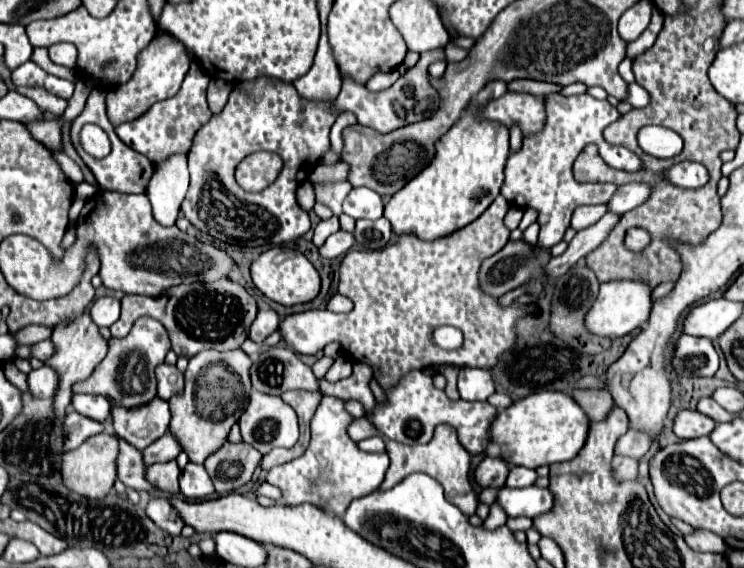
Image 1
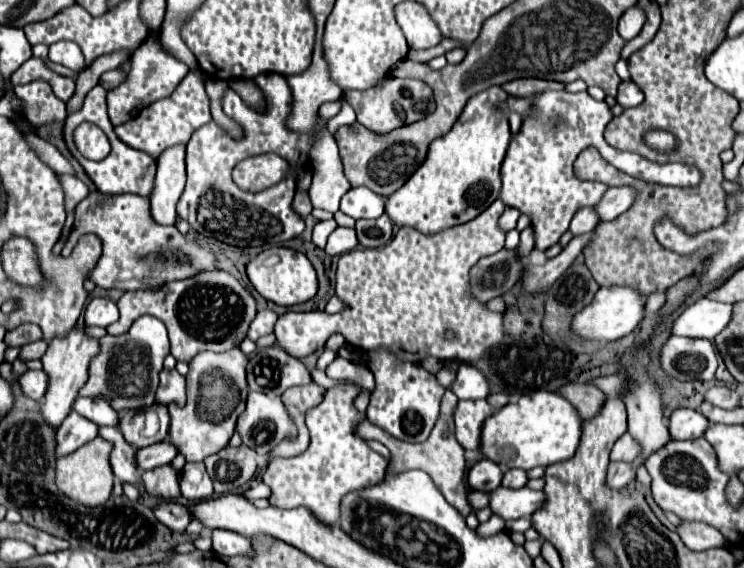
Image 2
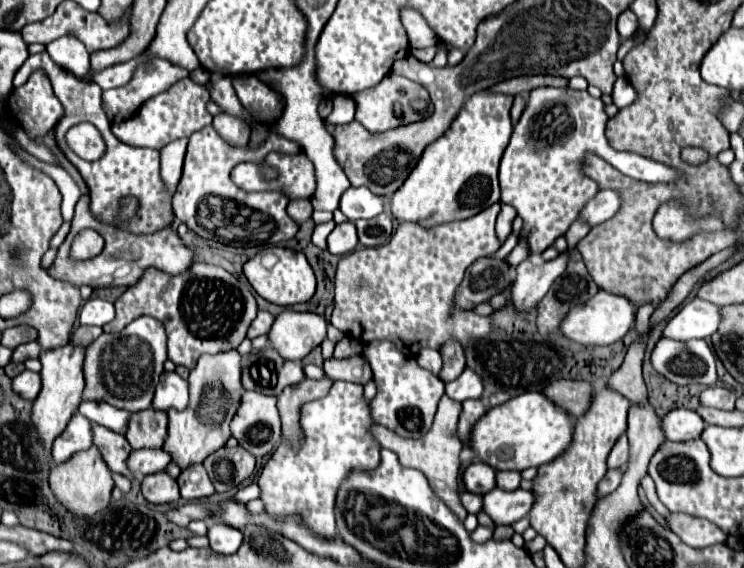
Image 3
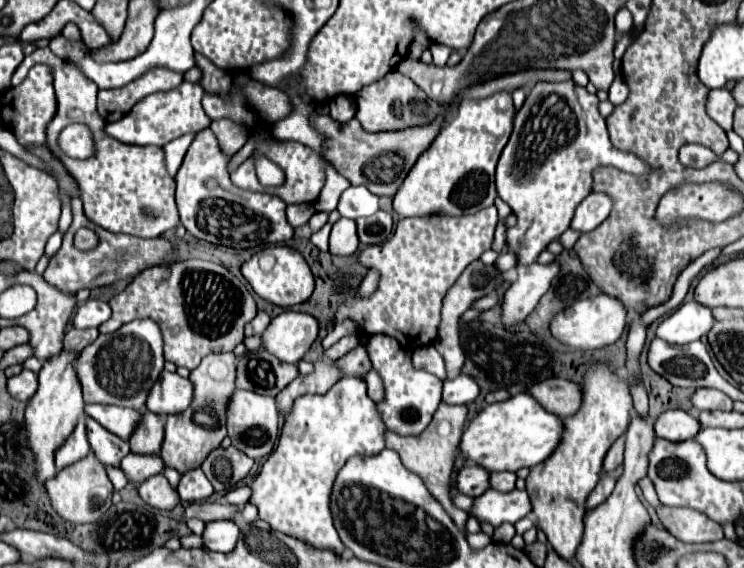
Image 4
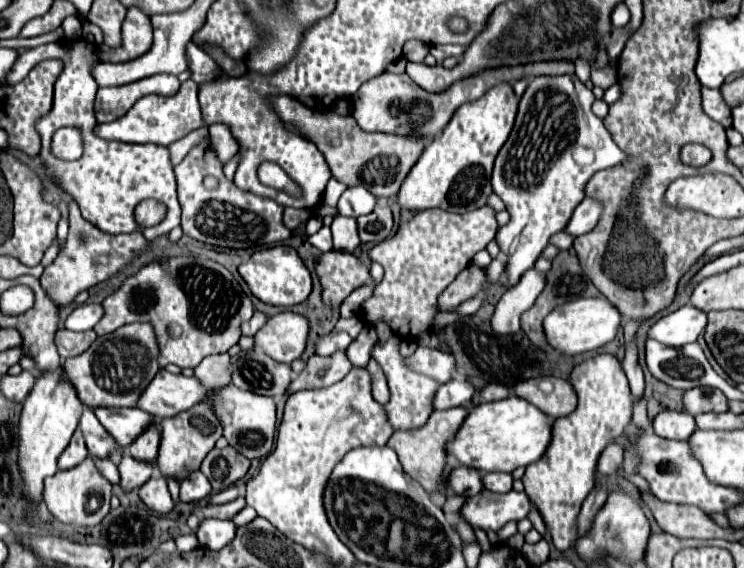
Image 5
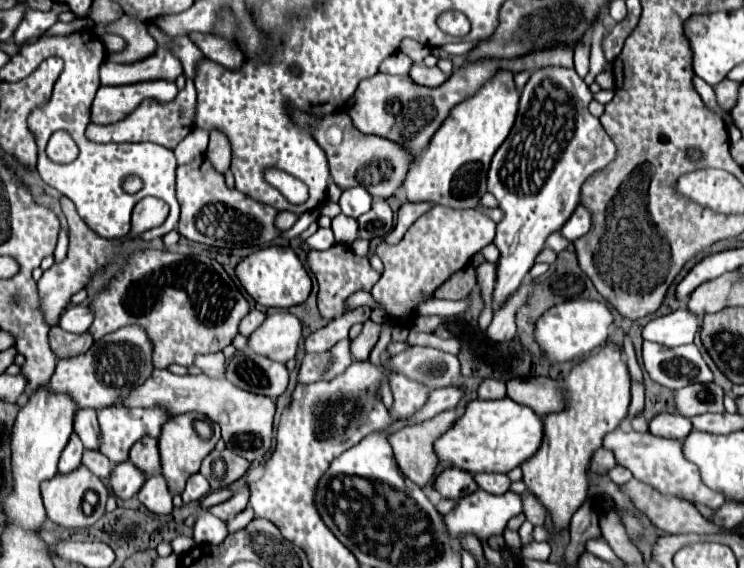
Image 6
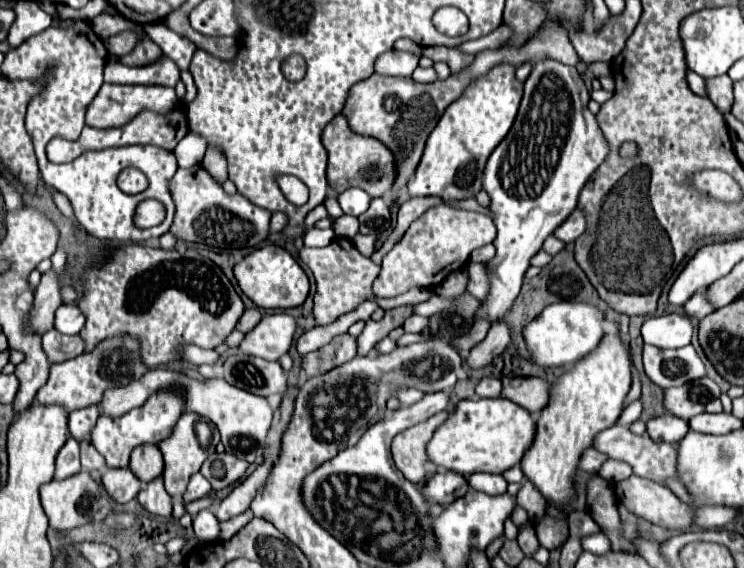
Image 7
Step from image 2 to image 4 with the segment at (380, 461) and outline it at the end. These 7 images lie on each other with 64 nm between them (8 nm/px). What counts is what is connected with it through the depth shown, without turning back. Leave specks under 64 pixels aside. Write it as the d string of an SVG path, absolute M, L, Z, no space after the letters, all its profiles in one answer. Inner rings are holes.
M340 378L324 396L302 396L300 400L296 400L290 416L282 426L276 450L264 462L258 478L254 478L254 482L250 484L250 502L258 506L260 518L264 518L274 530L286 532L294 538L304 536L304 540L316 544L318 548L344 552L344 544L338 538L330 514L332 486L338 472L352 456L376 456L384 450L384 430L386 428L376 412L376 404L366 394L366 382L360 378Z

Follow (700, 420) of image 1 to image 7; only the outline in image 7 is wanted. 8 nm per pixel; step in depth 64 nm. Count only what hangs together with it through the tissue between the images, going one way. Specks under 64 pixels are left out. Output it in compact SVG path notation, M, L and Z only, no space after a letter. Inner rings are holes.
M664 414L660 418L652 418L648 420L648 436L652 436L652 440L660 440L660 442L670 442L670 444L678 444L690 430L688 422L682 418L676 418L674 414Z

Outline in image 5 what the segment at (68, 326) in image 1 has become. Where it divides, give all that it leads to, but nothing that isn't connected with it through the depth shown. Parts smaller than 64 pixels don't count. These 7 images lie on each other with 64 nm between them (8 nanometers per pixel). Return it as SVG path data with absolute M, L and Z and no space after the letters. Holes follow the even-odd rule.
M62 364L56 370L40 372L20 416L20 472L24 472L24 482L32 498L40 498L44 478L56 474L56 458L68 446L74 430L78 428L82 412L84 404L80 402L76 388L64 378Z

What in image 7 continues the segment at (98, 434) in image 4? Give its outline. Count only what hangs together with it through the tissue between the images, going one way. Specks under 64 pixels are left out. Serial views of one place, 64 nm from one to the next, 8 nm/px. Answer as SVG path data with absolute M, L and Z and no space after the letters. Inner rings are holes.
M82 408L70 412L68 416L70 436L76 438L78 442L90 442L96 420L98 420L98 408Z

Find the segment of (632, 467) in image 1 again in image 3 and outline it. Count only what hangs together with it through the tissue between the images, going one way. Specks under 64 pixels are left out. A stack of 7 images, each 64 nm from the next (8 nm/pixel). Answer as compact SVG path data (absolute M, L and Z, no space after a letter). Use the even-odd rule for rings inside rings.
M612 468L612 470L608 470L606 476L604 476L604 480L600 482L600 498L606 496L606 494L610 494L610 492L614 492L614 490L620 486L622 476L624 476L624 472L622 472L620 468Z

